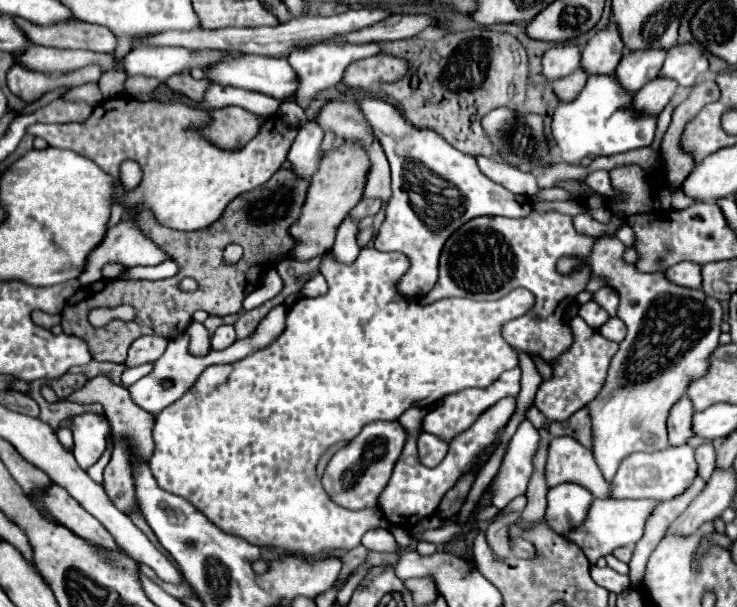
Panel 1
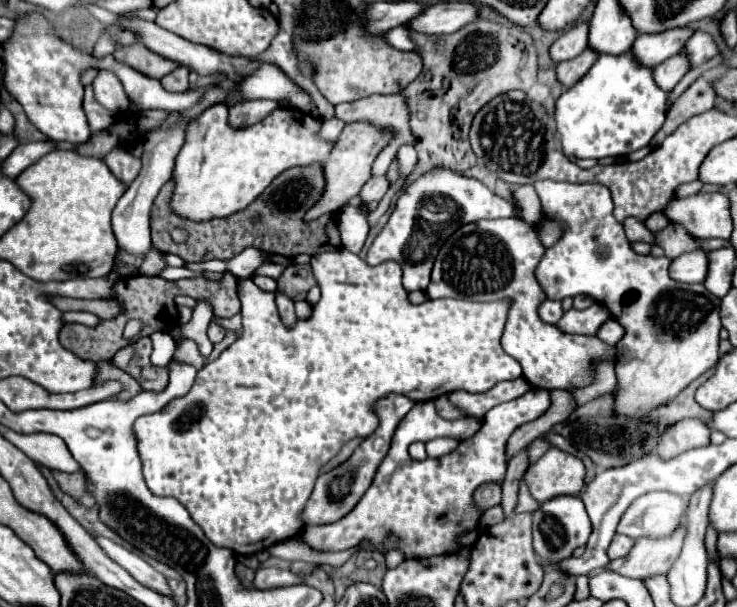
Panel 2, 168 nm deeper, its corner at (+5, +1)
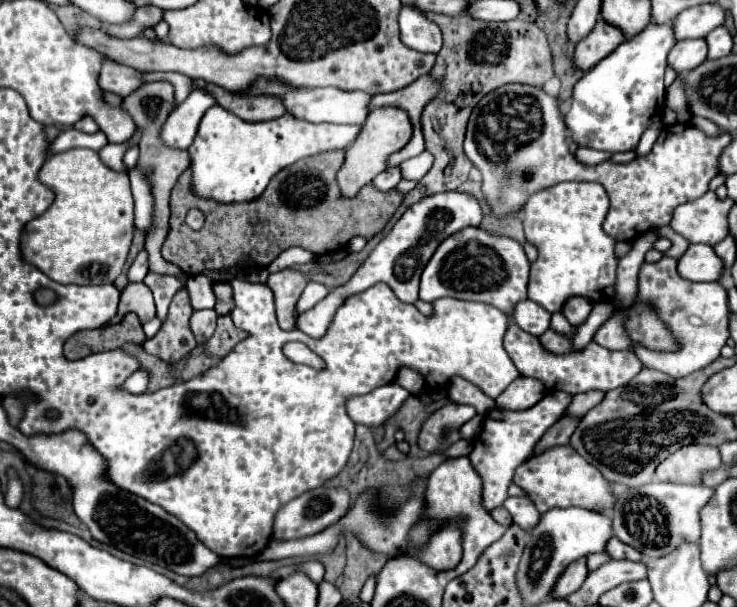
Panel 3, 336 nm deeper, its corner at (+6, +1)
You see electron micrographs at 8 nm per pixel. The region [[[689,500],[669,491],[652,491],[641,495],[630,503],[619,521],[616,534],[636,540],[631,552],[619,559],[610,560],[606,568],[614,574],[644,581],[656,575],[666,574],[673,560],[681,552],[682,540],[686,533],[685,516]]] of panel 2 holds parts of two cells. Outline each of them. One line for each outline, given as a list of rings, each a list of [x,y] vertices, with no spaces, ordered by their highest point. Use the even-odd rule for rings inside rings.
[[[652,491],[641,495],[630,503],[629,507],[621,520],[619,521],[616,534],[626,535],[633,540],[641,538],[661,539],[670,538],[676,534],[676,530],[680,527],[688,511],[689,500],[684,496],[669,491]]]
[[[683,521],[670,538],[636,540],[629,554],[610,560],[606,568],[614,574],[644,582],[656,575],[666,574],[670,564],[678,557],[678,552],[681,552],[685,533],[686,522]]]

